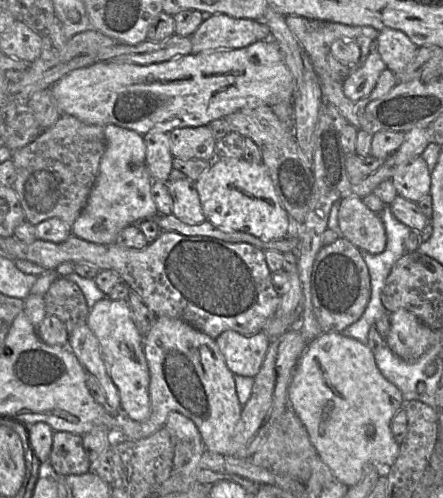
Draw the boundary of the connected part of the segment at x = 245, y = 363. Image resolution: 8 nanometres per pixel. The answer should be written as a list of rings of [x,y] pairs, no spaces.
[[[227,330],[215,341],[231,372],[251,378],[259,373],[271,342],[263,330],[254,335]]]

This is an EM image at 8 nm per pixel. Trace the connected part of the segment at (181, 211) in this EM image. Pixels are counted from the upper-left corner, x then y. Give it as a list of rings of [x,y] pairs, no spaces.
[[[176,180],[166,186],[173,200],[174,216],[188,225],[198,225],[206,220],[194,180]]]

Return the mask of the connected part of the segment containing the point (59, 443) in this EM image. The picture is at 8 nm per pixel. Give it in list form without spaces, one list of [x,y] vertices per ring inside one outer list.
[[[54,431],[48,463],[58,476],[82,475],[89,472],[91,465],[83,448],[83,437]]]

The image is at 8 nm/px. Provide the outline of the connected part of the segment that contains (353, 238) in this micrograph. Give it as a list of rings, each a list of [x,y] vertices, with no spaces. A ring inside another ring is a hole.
[[[354,194],[346,195],[338,203],[337,217],[341,237],[361,251],[382,253],[386,248],[387,236],[380,216]]]

